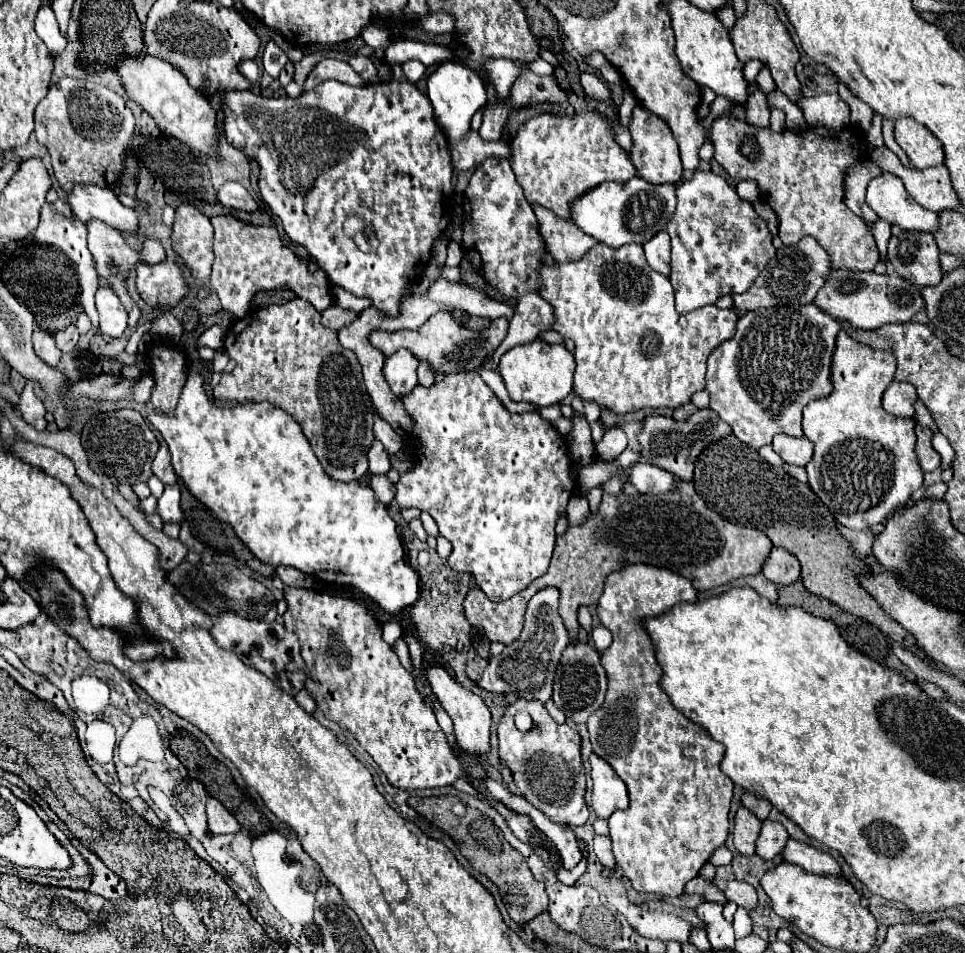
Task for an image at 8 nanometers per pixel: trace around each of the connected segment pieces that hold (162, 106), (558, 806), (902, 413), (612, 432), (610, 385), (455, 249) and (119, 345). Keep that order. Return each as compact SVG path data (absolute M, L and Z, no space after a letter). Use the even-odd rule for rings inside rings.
M122 57L116 73L122 81L122 85L126 87L128 95L144 109L152 115L152 119L156 121L156 125L180 139L182 143L190 145L194 151L200 151L208 157L216 157L218 159L218 143L220 143L220 131L216 125L216 111L212 109L208 97L204 97L198 89L194 89L188 79L184 79L184 73L176 67L172 67L170 63L164 63L158 57Z
M516 699L510 703L498 723L498 755L512 771L514 783L522 797L540 809L550 821L558 825L584 825L588 821L588 807L584 801L586 773L580 757L580 735L570 725L558 725L540 701ZM514 711L528 711L534 719L530 733L520 733L514 725Z
M892 381L882 395L882 407L894 417L912 417L918 395L914 385L906 381Z
M612 427L604 433L602 441L596 443L596 455L600 455L604 461L612 461L626 449L626 443L626 433L620 427Z
M598 243L596 247L592 247L592 251L588 251L588 255L584 255L584 259L578 259L576 263L564 263L564 265L548 265L544 263L544 267L540 267L540 279L542 279L542 285L540 285L540 291L538 295L542 299L546 299L548 303L552 303L554 307L554 315L556 315L556 323L552 325L552 331L560 333L562 337L568 337L574 341L576 349L574 349L574 357L576 357L576 375L574 375L574 395L580 397L582 401L594 401L598 403L602 409L610 409L618 415L624 415L624 413L630 413L630 411L638 411L642 407L680 407L684 403L690 401L690 397L696 393L696 391L702 391L706 387L706 359L708 355L724 341L732 339L734 331L736 331L736 321L738 321L738 313L734 309L718 309L714 305L708 305L704 309L696 309L696 311L690 311L686 315L680 315L674 307L674 291L672 291L672 285L668 281L668 277L656 273L650 269L650 265L646 263L646 257L644 257L644 249L642 245L624 245L620 249L612 249L612 247L606 247L602 243Z
M450 241L448 243L448 259L446 259L446 265L448 267L456 267L460 265L460 259L462 259L462 251L460 251L460 245Z
M99 332L95 333L89 345L89 351L96 356L114 357L119 352L125 350L128 340L118 338L115 340L115 345L108 345Z

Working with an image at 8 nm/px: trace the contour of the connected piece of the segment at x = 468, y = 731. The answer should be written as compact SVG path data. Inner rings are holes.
M442 665L428 667L426 677L428 677L430 685L432 685L432 691L440 699L444 711L450 715L450 719L454 723L454 735L456 735L458 743L462 747L468 747L468 751L476 751L480 755L486 753L490 749L488 737L490 737L490 721L492 719L490 719L490 711L484 705L484 701L478 695L474 695L472 691L468 691L466 687L462 687Z

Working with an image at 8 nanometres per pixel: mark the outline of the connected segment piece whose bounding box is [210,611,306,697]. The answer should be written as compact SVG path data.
M224 611L214 617L212 621L212 637L216 643L238 655L246 665L254 667L256 671L264 673L268 679L272 679L282 691L290 693L296 697L298 691L304 689L306 683L306 671L304 671L304 659L300 655L300 643L298 637L290 631L280 621L268 623L268 621L250 621L236 611Z

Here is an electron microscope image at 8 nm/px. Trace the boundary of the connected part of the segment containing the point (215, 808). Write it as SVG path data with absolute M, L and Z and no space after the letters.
M210 797L208 799L208 805L206 805L206 815L208 815L208 831L212 835L228 835L228 833L236 833L240 831L240 825L238 821L226 811L226 807Z

